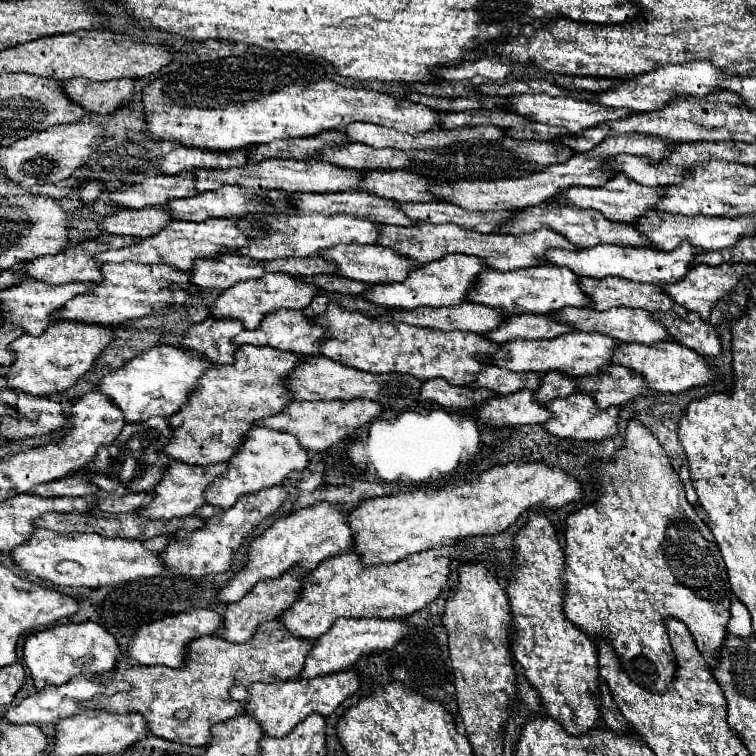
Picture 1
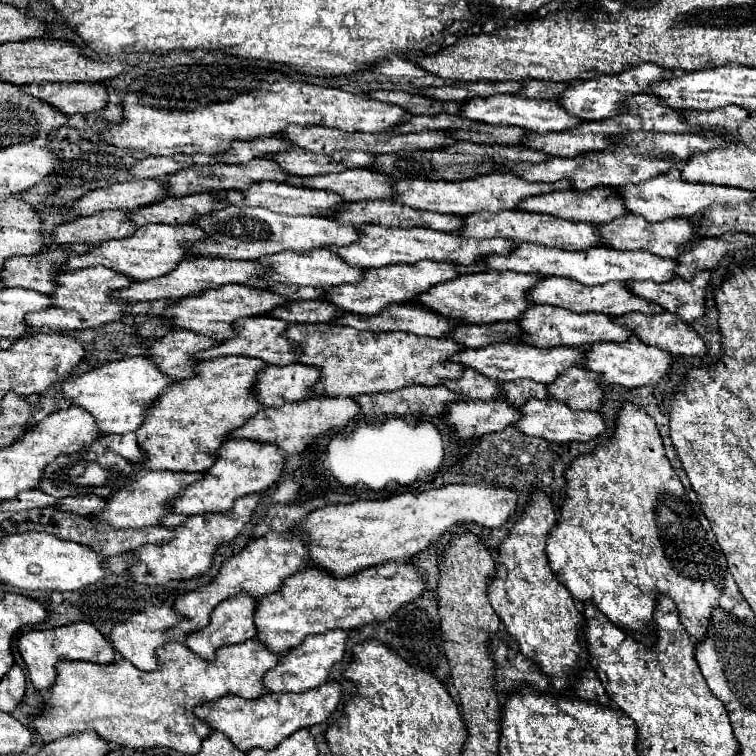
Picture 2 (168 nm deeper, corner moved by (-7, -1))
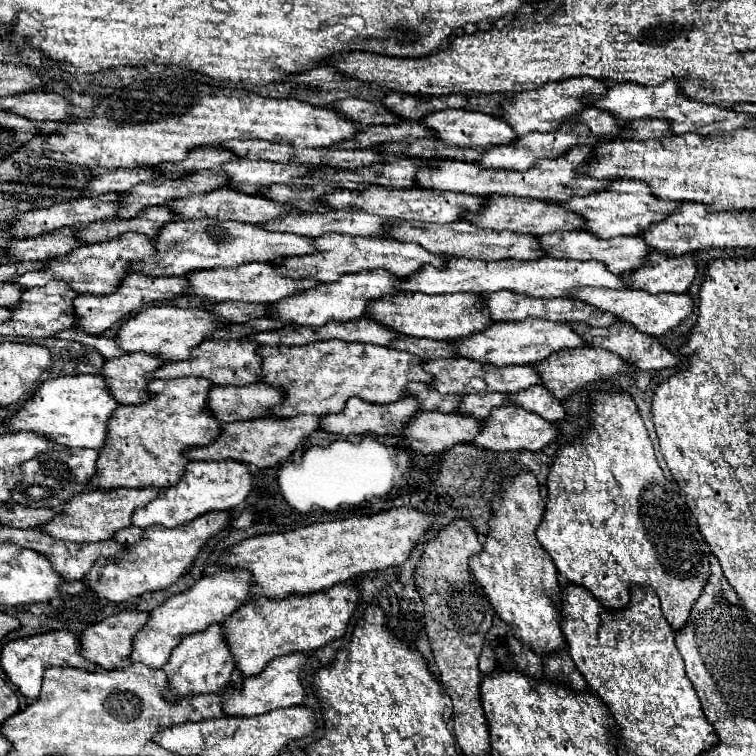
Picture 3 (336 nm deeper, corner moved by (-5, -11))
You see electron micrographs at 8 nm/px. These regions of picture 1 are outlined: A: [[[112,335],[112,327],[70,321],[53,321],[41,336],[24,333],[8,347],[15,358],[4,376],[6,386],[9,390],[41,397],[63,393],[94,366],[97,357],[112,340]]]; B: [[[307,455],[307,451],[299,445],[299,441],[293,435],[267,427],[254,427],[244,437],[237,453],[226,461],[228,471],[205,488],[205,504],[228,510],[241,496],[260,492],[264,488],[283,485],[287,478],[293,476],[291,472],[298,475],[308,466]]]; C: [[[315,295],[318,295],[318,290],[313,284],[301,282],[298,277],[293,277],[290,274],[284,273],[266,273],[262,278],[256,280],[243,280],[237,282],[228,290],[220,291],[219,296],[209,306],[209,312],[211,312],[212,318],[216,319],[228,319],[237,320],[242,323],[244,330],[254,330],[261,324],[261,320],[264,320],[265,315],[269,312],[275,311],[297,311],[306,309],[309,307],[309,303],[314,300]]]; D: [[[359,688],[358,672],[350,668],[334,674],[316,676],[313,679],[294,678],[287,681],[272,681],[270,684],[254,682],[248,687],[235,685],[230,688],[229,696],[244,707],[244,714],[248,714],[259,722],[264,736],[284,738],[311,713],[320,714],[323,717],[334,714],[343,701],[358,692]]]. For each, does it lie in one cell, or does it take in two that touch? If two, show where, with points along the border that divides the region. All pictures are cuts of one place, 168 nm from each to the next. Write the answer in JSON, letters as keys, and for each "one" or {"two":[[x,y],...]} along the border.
{"A":"one","B":"one","C":"one","D":"one"}

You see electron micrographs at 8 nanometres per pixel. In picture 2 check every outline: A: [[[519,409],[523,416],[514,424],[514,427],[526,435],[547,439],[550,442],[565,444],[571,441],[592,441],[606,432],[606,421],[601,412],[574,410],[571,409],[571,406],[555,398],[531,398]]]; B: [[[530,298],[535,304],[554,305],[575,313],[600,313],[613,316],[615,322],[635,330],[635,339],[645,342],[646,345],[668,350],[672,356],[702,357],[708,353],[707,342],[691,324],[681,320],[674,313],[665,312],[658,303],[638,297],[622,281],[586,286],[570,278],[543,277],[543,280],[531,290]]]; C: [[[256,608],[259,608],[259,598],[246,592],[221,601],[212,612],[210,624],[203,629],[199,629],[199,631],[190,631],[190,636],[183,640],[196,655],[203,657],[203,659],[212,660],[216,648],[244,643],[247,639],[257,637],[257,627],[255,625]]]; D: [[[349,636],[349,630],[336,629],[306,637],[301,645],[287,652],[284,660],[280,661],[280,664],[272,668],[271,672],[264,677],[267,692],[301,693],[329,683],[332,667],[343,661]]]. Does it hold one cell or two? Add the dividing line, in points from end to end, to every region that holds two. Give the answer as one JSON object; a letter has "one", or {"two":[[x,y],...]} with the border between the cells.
{"A":"one","B":{"two":[[664,312],[646,314],[633,311],[614,318]]},"C":"one","D":"one"}

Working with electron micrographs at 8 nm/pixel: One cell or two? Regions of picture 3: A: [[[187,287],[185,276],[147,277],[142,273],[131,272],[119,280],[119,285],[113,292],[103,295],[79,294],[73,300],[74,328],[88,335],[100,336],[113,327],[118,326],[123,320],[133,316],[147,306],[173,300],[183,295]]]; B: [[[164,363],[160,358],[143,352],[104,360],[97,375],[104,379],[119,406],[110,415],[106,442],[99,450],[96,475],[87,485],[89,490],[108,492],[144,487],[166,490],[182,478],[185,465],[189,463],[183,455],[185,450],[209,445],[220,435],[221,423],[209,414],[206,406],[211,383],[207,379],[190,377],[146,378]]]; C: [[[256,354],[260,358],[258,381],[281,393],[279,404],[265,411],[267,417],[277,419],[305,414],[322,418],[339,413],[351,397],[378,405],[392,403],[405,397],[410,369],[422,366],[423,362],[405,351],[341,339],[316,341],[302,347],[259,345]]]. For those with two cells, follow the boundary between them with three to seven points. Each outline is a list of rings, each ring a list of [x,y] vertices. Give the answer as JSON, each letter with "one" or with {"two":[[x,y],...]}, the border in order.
{"A":"one","B":{"two":[[149,380],[145,384],[144,390],[149,395],[146,399],[138,404],[119,405]]},"C":"one"}

